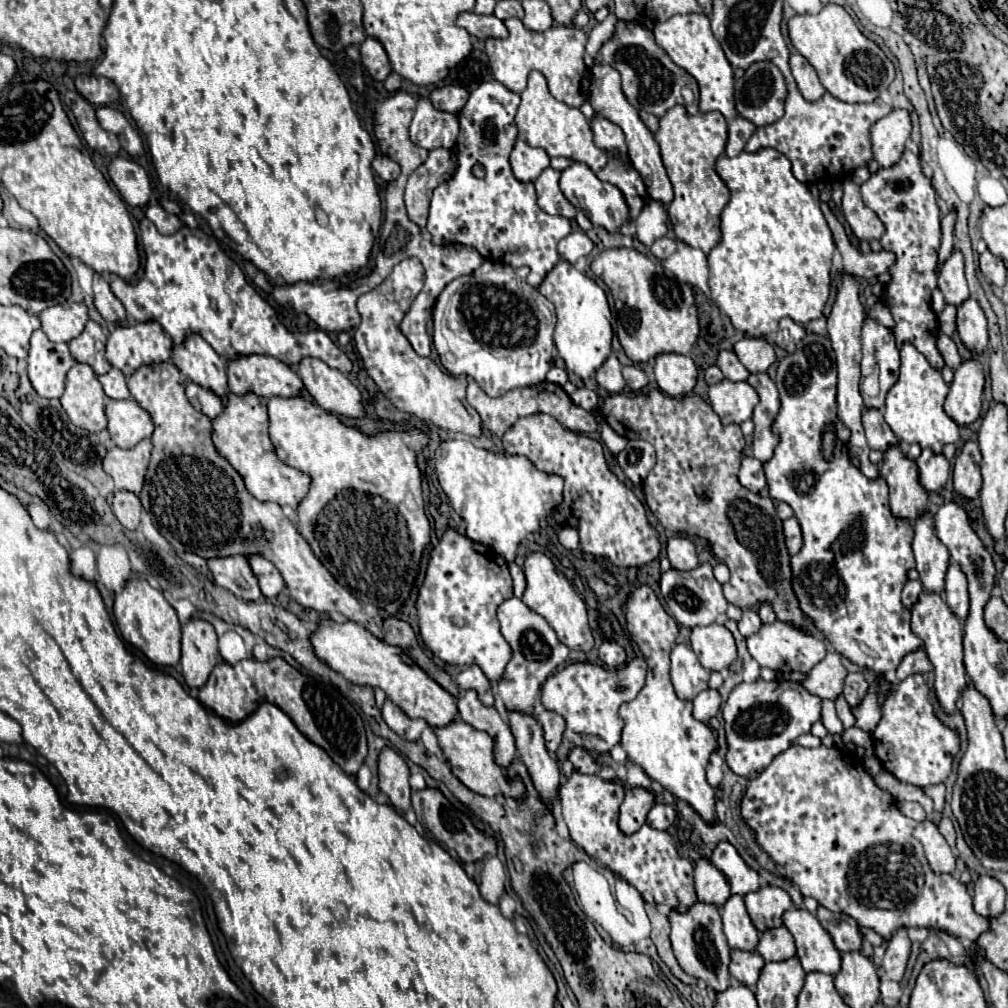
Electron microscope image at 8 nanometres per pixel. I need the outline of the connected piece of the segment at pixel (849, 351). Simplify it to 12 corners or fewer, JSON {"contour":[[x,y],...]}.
{"contour":[[841,275],[827,317],[837,355],[837,409],[855,467],[877,477],[862,425],[865,309],[859,279]]}

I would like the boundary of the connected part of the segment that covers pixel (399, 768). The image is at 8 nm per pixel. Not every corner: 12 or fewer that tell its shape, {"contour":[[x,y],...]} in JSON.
{"contour":[[391,747],[379,755],[379,789],[411,807],[409,767]]}

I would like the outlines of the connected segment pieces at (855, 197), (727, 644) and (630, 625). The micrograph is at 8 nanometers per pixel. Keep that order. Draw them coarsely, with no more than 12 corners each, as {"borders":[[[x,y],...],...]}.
{"borders":[[[843,185],[843,215],[857,239],[881,239],[885,225],[861,201],[859,185]],[[719,623],[693,627],[691,647],[707,671],[737,657],[731,631]],[[649,585],[623,603],[649,669],[619,707],[627,761],[707,823],[717,743],[669,681],[679,625]]]}

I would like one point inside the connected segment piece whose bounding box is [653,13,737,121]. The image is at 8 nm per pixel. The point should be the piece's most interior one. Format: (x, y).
(688, 40)

